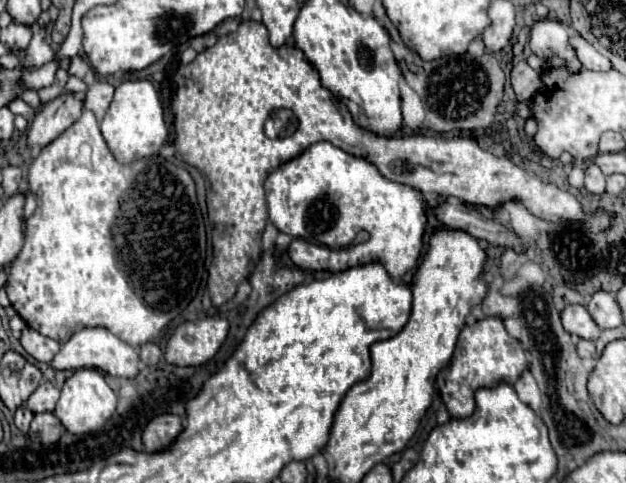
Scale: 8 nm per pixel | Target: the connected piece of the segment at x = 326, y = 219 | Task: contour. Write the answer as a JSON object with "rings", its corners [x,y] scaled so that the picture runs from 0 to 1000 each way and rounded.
{"rings":[[[506,294],[430,360],[423,406],[430,455],[452,484],[551,513],[573,476],[586,476],[589,501],[580,505],[586,542],[615,551],[628,580],[641,580],[666,547],[679,472],[673,398],[615,373],[583,327],[567,327],[526,294]]]}

